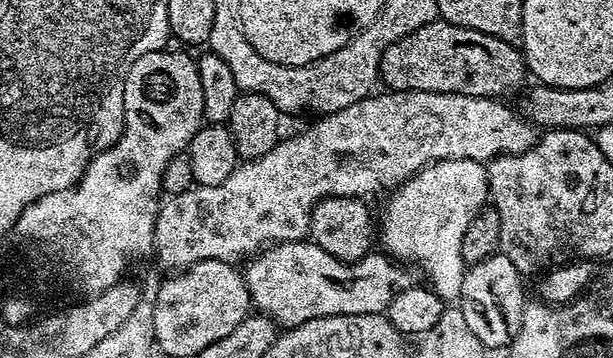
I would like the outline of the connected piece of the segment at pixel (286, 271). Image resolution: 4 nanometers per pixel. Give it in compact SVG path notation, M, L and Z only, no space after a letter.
M312 240L282 241L268 246L256 254L244 266L245 286L249 288L249 299L252 308L258 314L276 321L286 330L307 323L311 319L323 319L335 315L375 315L384 314L389 308L391 299L415 283L414 270L402 262L381 251L370 251L360 261L340 261L335 255L327 255L323 247L313 244Z

